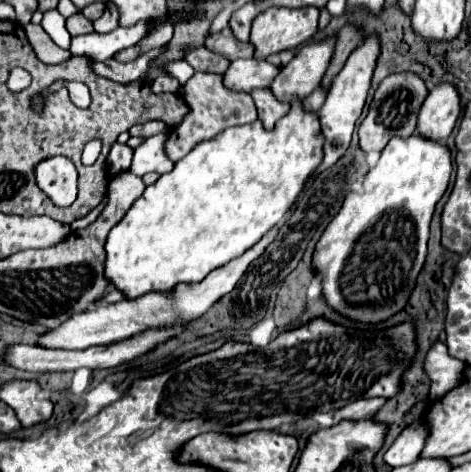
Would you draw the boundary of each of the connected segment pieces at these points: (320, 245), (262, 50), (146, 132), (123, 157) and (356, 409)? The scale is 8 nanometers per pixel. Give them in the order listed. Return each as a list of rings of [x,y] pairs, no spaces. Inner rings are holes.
[[[417,134],[407,138],[393,136],[389,140],[377,166],[371,168],[365,176],[363,188],[349,192],[339,214],[331,220],[315,246],[313,266],[323,274],[323,294],[337,312],[359,322],[381,322],[407,304],[415,286],[415,278],[425,262],[429,224],[435,212],[435,204],[447,190],[451,170],[453,160],[445,140],[429,140]]]
[[[271,6],[265,12],[261,12],[253,20],[251,30],[251,44],[255,46],[255,58],[267,58],[273,52],[279,50],[295,50],[299,44],[307,42],[317,34],[319,24],[319,8],[305,6],[305,8],[287,8],[287,6]]]
[[[147,122],[147,124],[133,126],[133,128],[129,130],[129,134],[131,134],[131,136],[145,136],[145,138],[149,138],[149,136],[155,136],[155,134],[159,134],[159,132],[165,132],[165,130],[167,130],[167,126],[165,126],[163,122]]]
[[[115,142],[111,148],[111,154],[107,156],[107,166],[109,166],[109,176],[117,176],[125,170],[129,170],[133,158],[133,148],[121,142]]]
[[[365,398],[365,400],[357,400],[351,402],[339,410],[335,410],[335,422],[339,420],[361,420],[361,418],[369,418],[375,416],[375,412],[387,402],[387,398]]]

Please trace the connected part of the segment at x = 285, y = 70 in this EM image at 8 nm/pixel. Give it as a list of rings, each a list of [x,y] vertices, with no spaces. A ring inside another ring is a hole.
[[[331,34],[323,40],[299,48],[293,60],[283,66],[273,80],[271,90],[275,92],[275,96],[279,96],[279,100],[283,102],[291,102],[293,94],[299,98],[307,98],[323,80],[335,52],[335,44],[337,34]]]

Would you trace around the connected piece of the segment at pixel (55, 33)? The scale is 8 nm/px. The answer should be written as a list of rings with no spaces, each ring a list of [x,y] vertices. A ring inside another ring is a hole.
[[[52,9],[43,14],[41,26],[59,47],[69,50],[71,36],[65,27],[65,20],[57,9]]]

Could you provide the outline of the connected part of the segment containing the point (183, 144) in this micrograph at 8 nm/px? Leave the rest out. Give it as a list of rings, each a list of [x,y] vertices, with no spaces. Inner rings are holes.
[[[195,72],[189,78],[189,82],[183,86],[183,100],[189,106],[189,112],[185,114],[185,118],[177,128],[169,130],[169,138],[165,142],[165,154],[173,162],[181,160],[193,148],[193,144],[201,140],[209,140],[211,136],[219,134],[223,128],[257,120],[257,110],[251,96],[247,92],[237,92],[227,88],[223,84],[223,74]]]

